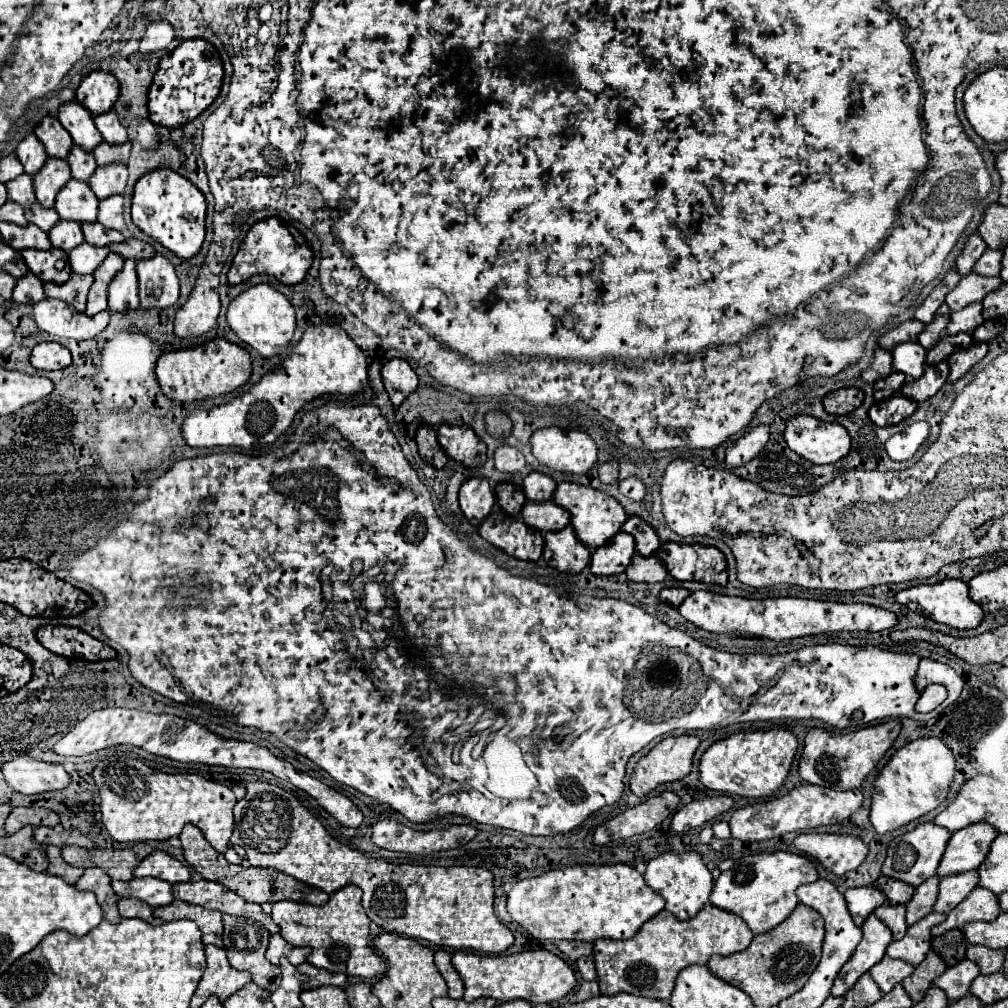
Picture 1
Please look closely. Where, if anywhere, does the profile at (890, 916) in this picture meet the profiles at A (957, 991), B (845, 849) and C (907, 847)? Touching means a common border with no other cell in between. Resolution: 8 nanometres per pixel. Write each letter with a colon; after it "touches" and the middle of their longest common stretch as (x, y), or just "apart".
A: apart
B: apart
C: apart

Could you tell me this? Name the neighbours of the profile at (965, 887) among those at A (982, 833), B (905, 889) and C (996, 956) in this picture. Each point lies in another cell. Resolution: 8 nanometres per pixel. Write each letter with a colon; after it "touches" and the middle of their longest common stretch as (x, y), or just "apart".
A: touches (958, 873)
B: apart
C: apart

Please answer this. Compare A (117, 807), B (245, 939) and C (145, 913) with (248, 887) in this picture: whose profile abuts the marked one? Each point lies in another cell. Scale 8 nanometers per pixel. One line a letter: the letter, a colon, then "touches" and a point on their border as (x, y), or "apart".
A: touches (203, 835)
B: apart
C: apart

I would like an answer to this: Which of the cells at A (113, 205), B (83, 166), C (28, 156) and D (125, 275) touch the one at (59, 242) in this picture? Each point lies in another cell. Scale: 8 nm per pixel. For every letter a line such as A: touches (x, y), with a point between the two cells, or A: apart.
A: apart
B: apart
C: apart
D: apart

